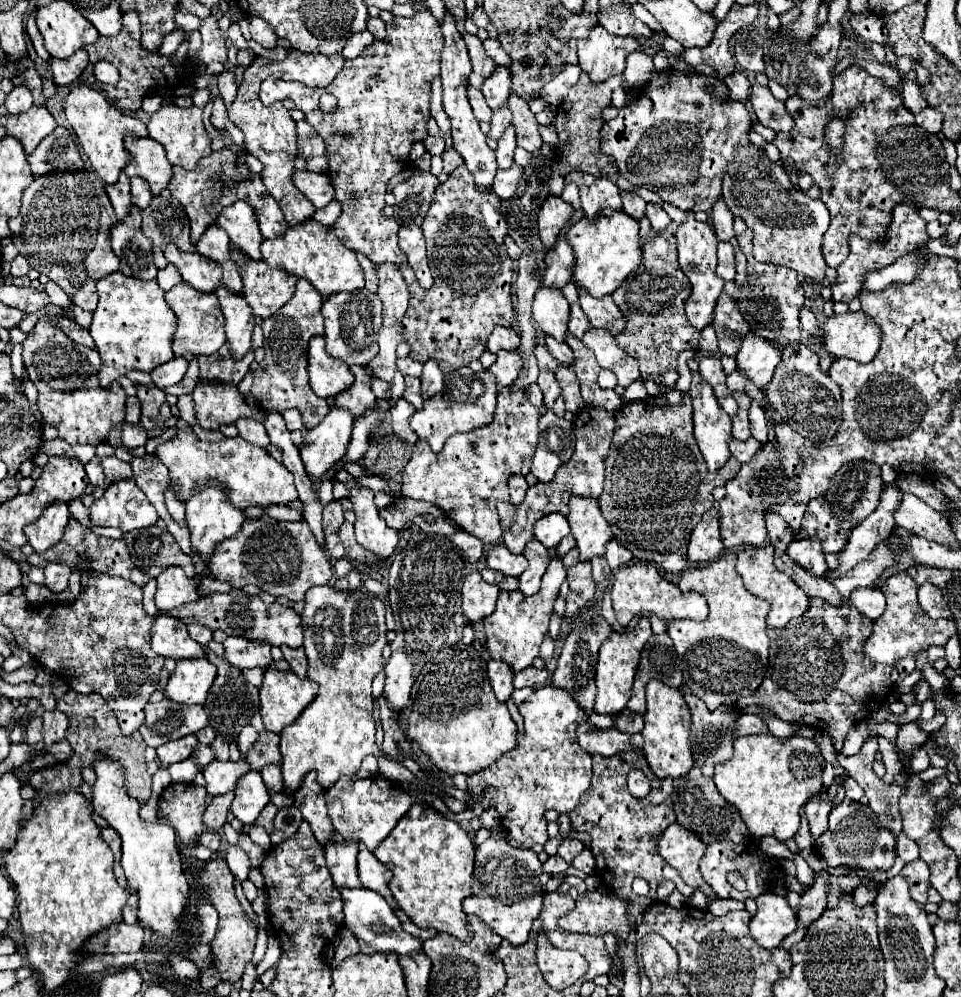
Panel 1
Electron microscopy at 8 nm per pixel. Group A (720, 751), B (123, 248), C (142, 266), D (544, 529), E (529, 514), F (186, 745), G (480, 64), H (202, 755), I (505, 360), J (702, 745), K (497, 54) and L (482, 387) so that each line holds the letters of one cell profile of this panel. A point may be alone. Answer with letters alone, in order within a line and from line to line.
A J
B C
D
E
F
G
H
I
K
L

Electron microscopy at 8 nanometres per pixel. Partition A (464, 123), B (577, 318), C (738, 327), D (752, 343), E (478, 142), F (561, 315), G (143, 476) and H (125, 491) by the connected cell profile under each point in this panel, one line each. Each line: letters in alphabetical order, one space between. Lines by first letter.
A E
B
C
D
F
G
H

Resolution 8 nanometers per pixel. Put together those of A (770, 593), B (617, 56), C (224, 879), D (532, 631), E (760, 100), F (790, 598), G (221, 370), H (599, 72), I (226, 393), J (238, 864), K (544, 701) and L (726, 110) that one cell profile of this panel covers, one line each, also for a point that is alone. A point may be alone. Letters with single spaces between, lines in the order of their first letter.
A F
B H
C
D
E
G
I
J
K
L

